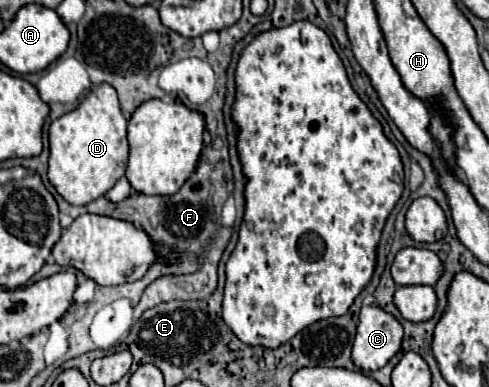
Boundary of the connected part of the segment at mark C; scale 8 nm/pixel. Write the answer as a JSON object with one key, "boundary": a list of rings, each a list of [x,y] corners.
{"boundary":[[[376,305],[360,309],[360,321],[352,345],[352,361],[360,371],[382,369],[402,343],[402,325]]]}

